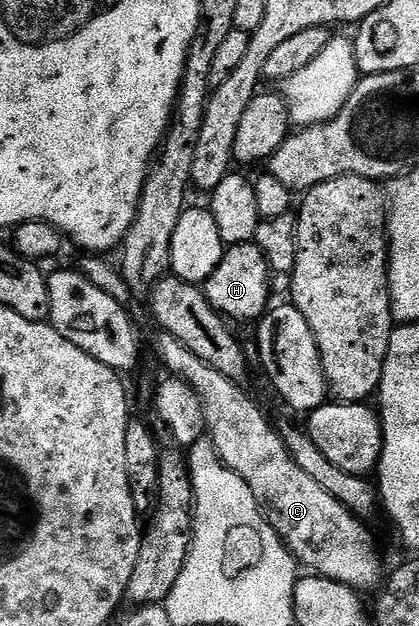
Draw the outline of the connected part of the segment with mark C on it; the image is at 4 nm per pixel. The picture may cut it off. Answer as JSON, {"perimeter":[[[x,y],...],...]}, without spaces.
{"perimeter":[[[158,330],[156,334],[153,339],[154,353],[161,358],[161,363],[169,370],[166,372],[170,376],[187,381],[187,385],[197,394],[203,405],[207,438],[213,442],[217,455],[225,466],[230,467],[239,477],[243,477],[243,481],[247,481],[247,489],[251,489],[255,501],[261,506],[265,520],[273,526],[275,533],[284,541],[286,549],[293,554],[298,564],[302,568],[309,567],[305,569],[322,575],[324,579],[334,579],[336,583],[347,585],[358,593],[366,593],[365,591],[371,590],[373,586],[376,588],[383,579],[381,555],[373,544],[372,533],[365,528],[368,526],[351,514],[342,503],[335,501],[335,497],[325,492],[308,473],[303,473],[299,465],[295,465],[280,434],[269,428],[264,413],[257,408],[256,401],[244,391],[244,386],[232,383],[230,379],[223,377],[223,373],[211,369],[207,361],[199,361],[199,357],[195,357],[195,353],[187,349],[187,345],[175,341],[175,337],[171,337],[167,332]]]}

